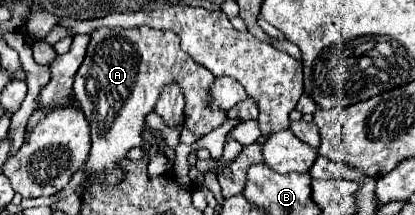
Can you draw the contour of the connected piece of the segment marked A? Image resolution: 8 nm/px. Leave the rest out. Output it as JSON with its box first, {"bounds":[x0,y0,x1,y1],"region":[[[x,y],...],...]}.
{"bounds":[72,25,226,199],"region":[[[146,25],[132,29],[96,29],[72,85],[76,99],[90,121],[92,135],[90,159],[84,167],[88,177],[82,183],[82,189],[76,191],[80,199],[86,197],[88,185],[98,175],[104,175],[104,187],[116,187],[122,183],[124,169],[120,163],[128,159],[128,153],[134,147],[142,149],[146,117],[154,111],[164,85],[176,83],[182,89],[186,99],[186,129],[190,129],[196,137],[204,137],[226,123],[226,111],[210,107],[210,87],[214,79],[216,77],[206,67],[194,63],[194,59],[180,49],[180,39],[172,31],[150,29]]]}

